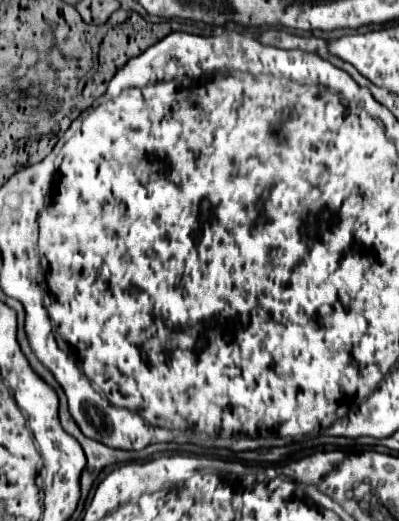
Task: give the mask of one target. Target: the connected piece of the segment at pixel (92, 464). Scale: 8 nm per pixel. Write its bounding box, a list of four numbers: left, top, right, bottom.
[60,420,142,502]

